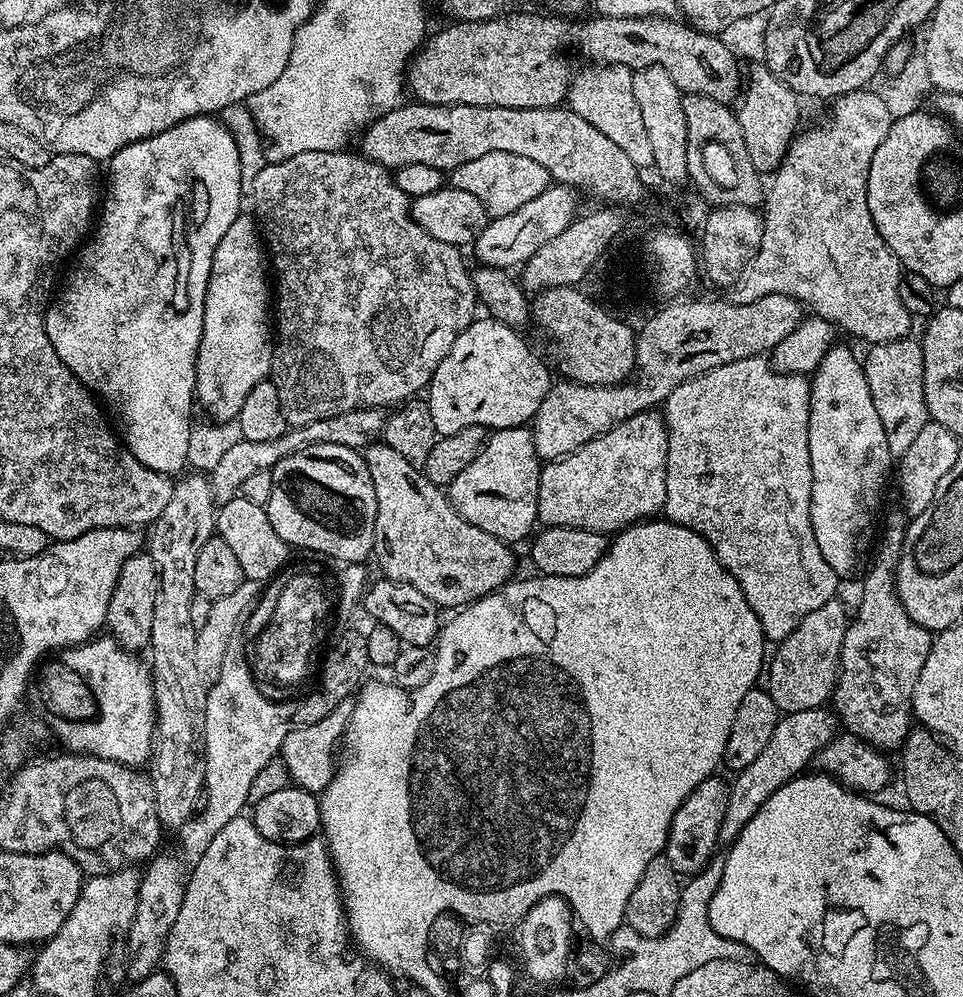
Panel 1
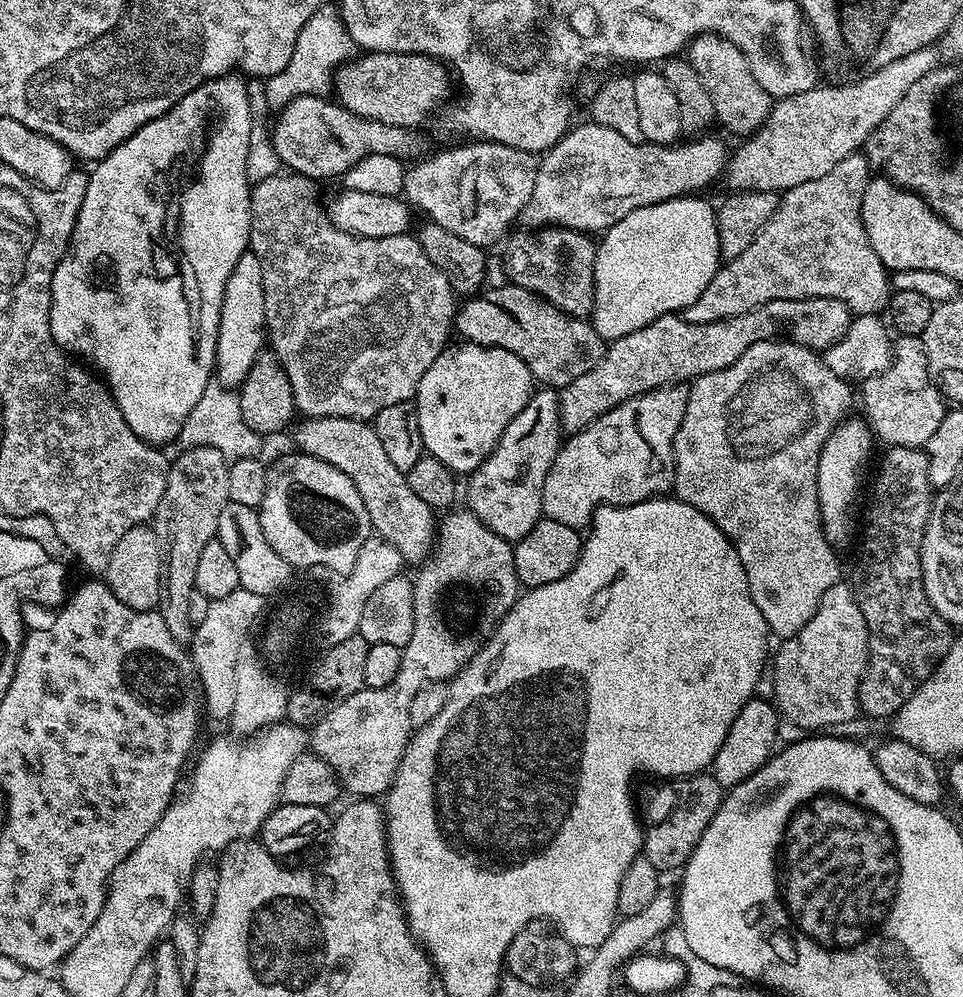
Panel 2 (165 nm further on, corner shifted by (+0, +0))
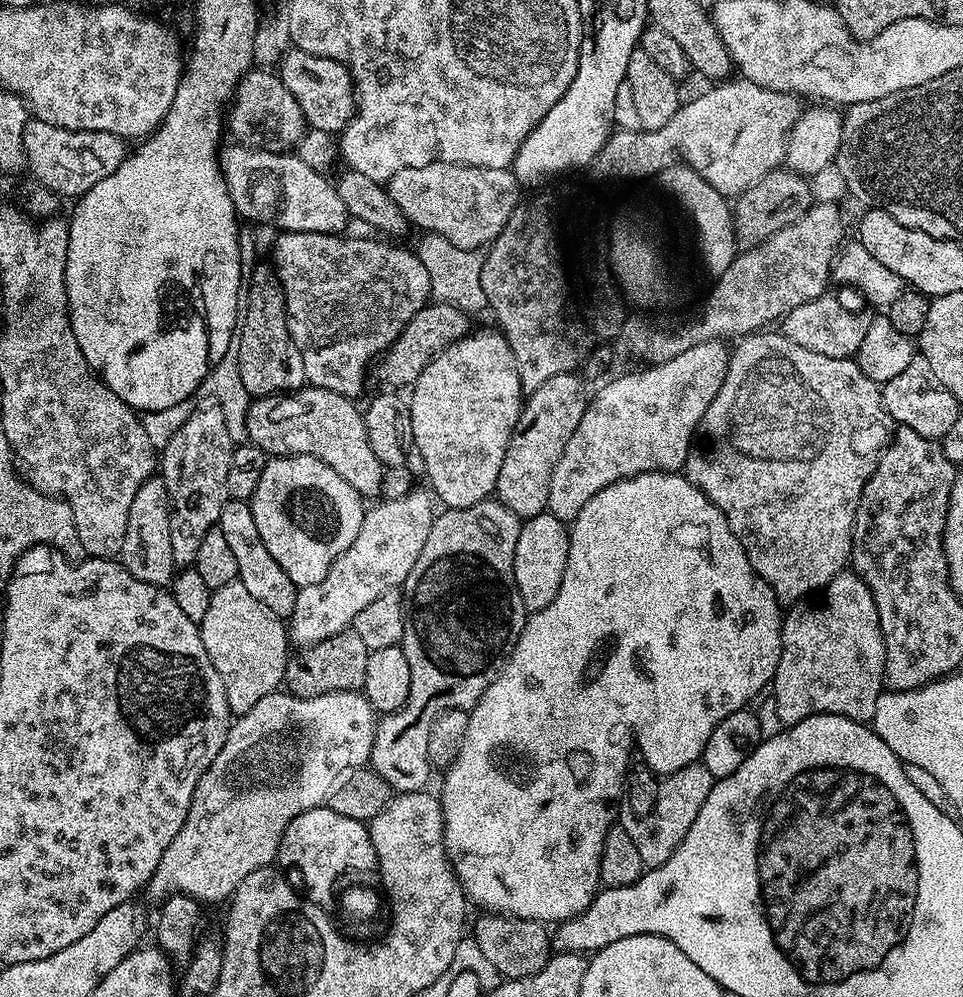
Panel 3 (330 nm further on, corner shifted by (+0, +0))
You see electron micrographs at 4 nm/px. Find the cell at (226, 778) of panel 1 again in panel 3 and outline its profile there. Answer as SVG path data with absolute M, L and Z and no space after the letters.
M413 490L397 500L384 500L365 511L362 526L358 526L358 538L334 562L334 566L314 586L299 589L294 602L294 610L287 617L286 627L291 643L307 646L326 642L334 634L344 632L352 626L352 618L358 610L370 606L374 598L397 591L404 579L414 570L418 554L430 534L434 519L434 500L427 491Z

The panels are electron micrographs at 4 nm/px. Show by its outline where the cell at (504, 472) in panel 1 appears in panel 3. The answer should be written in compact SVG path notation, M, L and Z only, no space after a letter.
M576 372L554 374L550 382L531 392L523 401L520 420L512 431L502 470L498 470L494 493L495 499L505 504L514 515L527 518L547 509L554 466L558 466L558 458L562 458L570 434L574 434L578 422L582 422L582 414L588 409L590 396L584 393L583 383L585 381Z

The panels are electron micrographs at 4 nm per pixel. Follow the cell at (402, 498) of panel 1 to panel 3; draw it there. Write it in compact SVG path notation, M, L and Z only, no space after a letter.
M311 386L281 395L279 399L274 396L253 399L246 414L248 440L272 458L318 458L318 462L326 462L326 466L330 466L334 474L346 478L346 482L350 482L350 486L358 490L361 498L379 497L385 467L370 448L363 411L352 404L355 403L349 397L334 394L334 390Z

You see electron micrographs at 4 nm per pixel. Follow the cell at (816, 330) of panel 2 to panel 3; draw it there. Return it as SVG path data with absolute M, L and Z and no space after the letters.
M825 294L810 302L802 302L802 306L794 306L794 310L790 310L779 321L778 331L797 346L814 350L814 354L826 354L826 358L847 360L857 355L859 347L865 341L874 312L868 306L864 306L861 312L851 312L838 297L832 295Z

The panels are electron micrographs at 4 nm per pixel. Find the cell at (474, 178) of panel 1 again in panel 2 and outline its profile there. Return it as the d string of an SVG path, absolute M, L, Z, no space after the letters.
M488 140L460 143L464 144L448 148L429 160L420 160L413 168L411 165L404 174L403 195L413 209L425 212L431 223L446 226L450 234L458 234L458 238L466 238L466 242L489 246L495 240L503 241L504 231L518 220L534 194L534 182L540 169L537 157L526 150L491 144Z

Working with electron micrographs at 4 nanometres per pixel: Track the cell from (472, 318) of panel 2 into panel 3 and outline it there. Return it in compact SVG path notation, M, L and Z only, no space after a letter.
M435 302L425 304L422 310L414 314L414 318L410 318L410 322L406 322L402 334L388 347L387 352L375 361L374 376L376 372L377 382L385 384L382 386L388 390L404 390L415 384L422 370L438 353L469 335L468 319L469 313L454 305Z

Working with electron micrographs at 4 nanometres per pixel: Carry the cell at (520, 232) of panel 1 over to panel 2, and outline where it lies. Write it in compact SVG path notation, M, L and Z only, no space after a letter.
M595 122L587 123L588 124L580 124L577 128L576 125L569 127L562 139L560 139L553 148L548 149L547 152L543 153L542 159L539 161L540 169L538 170L538 178L534 182L534 194L522 213L522 220L525 220L525 222L528 223L525 225L527 225L529 229L535 230L545 226L559 226L562 228L573 228L579 232L586 232L589 234L603 234L608 231L610 226L614 226L614 222L622 222L622 218L626 218L626 214L630 214L636 208L673 200L675 196L686 196L699 193L701 191L699 188L704 188L707 184L714 183L719 176L721 179L721 177L725 175L730 159L730 148L727 148L718 137L708 136L712 134L700 134L695 138L688 138L688 141L685 139L683 142L677 142L670 145L650 144L647 142L635 144L626 138L622 138L622 134L618 134L618 130L610 130L606 126L602 126Z

